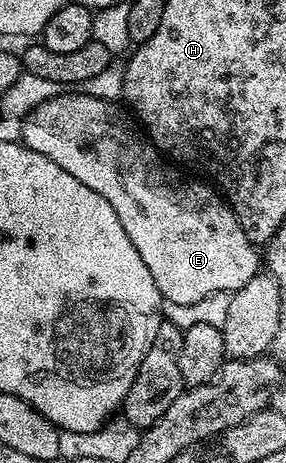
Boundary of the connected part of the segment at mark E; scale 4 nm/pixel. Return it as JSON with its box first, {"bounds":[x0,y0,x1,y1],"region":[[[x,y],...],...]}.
{"bounds":[20,91,259,303],"region":[[[61,91],[58,92],[56,97],[42,99],[26,115],[24,121],[20,122],[20,140],[31,151],[39,151],[39,155],[47,155],[47,159],[59,163],[59,167],[63,167],[63,171],[67,171],[67,175],[75,175],[75,179],[79,179],[79,183],[84,183],[85,186],[91,187],[91,191],[95,191],[95,195],[103,195],[103,199],[107,199],[107,203],[111,203],[115,215],[119,215],[119,223],[123,223],[123,231],[127,231],[127,239],[131,239],[131,243],[135,243],[135,251],[139,251],[139,259],[143,259],[143,263],[147,263],[147,271],[151,271],[151,279],[155,279],[155,287],[159,287],[159,291],[165,301],[170,301],[171,303],[199,303],[199,299],[207,299],[216,293],[232,295],[239,287],[243,287],[243,283],[247,283],[247,279],[251,279],[259,272],[258,250],[247,239],[243,227],[239,227],[239,219],[235,219],[233,209],[228,201],[221,196],[220,192],[215,191],[214,186],[204,180],[201,180],[202,182],[188,181],[185,177],[176,177],[168,169],[170,166],[163,160],[162,154],[157,152],[157,148],[153,146],[153,142],[149,140],[148,136],[142,135],[136,128],[133,130],[129,126],[130,118],[126,116],[123,109],[123,114],[121,114],[120,108],[122,109],[120,104],[104,101],[98,97],[83,95],[80,91]]]}

